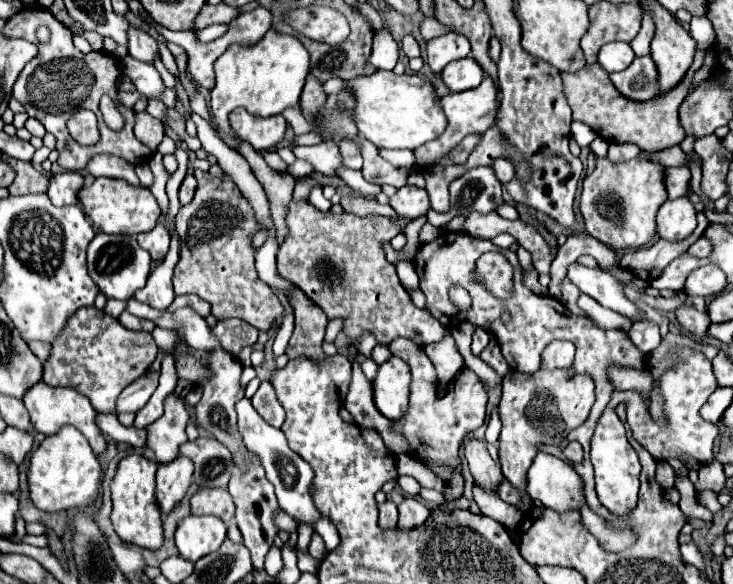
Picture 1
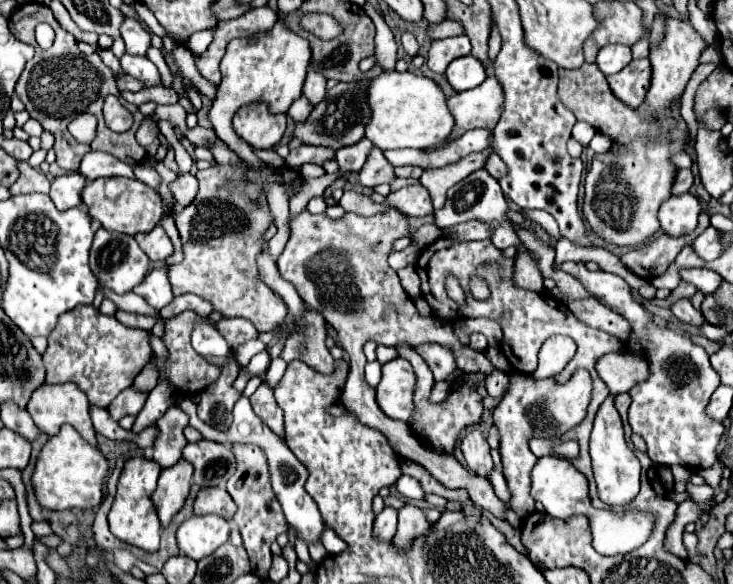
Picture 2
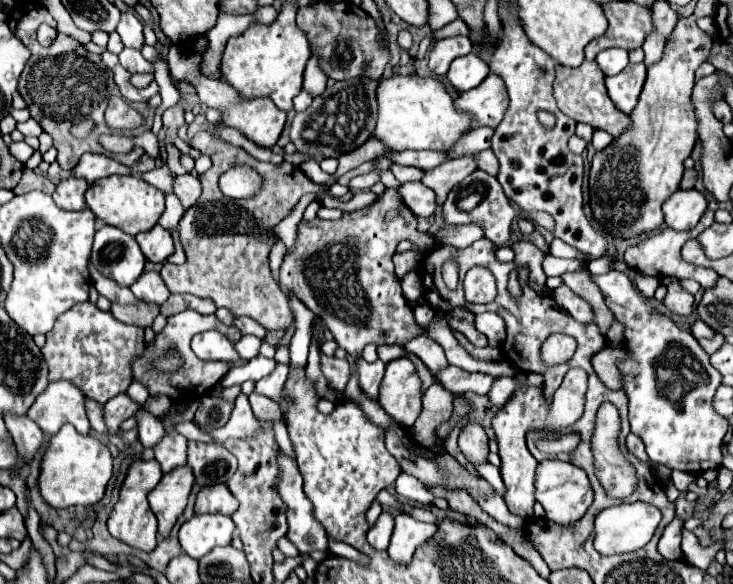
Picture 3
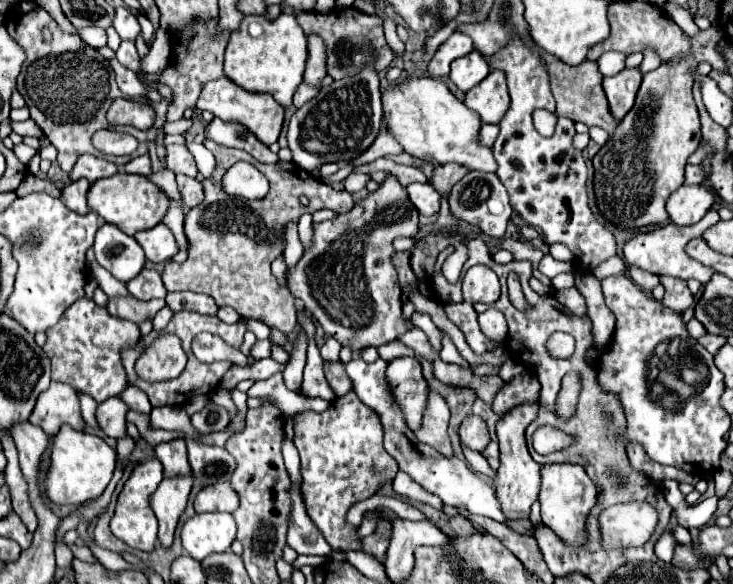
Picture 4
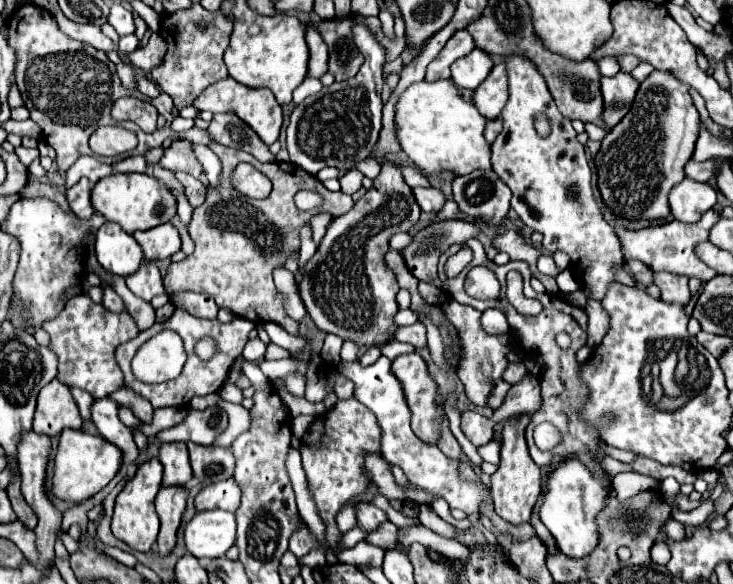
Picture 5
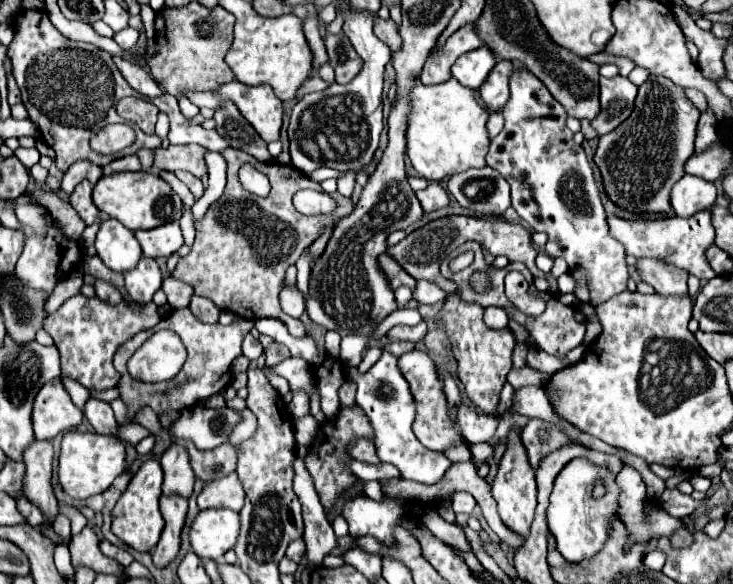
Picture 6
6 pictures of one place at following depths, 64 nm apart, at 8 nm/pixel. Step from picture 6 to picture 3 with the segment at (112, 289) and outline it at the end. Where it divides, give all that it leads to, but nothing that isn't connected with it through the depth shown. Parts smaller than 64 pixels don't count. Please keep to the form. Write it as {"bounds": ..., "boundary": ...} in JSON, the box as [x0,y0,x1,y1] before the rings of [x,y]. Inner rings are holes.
{"bounds":[110,302,160,326],"boundary":[[[114,302],[112,308],[110,308],[112,316],[124,324],[134,324],[134,326],[152,326],[154,318],[158,316],[160,312],[160,306],[158,304],[148,304],[148,302],[134,302],[134,304],[118,304]]]}

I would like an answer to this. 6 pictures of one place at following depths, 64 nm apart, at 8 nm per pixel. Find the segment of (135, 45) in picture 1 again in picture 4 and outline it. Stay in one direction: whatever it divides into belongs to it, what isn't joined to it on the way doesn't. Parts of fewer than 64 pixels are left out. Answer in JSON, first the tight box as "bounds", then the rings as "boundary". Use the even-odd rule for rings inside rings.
{"bounds":[112,8,140,40],"boundary":[[[116,8],[112,26],[116,28],[122,40],[136,40],[136,36],[140,34],[140,24],[136,20],[136,14],[128,8]]]}

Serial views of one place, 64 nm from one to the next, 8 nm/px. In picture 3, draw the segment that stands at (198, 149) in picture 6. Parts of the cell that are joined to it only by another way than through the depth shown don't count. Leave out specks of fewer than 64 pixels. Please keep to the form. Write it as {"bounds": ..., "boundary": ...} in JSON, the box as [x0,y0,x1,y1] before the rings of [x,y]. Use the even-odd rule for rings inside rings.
{"bounds":[166,146,190,174],"boundary":[[[170,146],[166,164],[168,164],[168,168],[170,168],[174,174],[186,174],[186,172],[190,172],[190,170],[186,170],[186,168],[182,166],[182,152],[180,152],[176,146]]]}

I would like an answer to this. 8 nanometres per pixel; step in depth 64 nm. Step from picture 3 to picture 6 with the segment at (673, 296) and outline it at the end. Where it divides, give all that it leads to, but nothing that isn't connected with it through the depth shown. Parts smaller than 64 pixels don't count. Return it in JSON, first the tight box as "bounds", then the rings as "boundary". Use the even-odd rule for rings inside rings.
{"bounds":[636,258,688,296],"boundary":[[[638,258],[636,270],[638,270],[638,276],[662,296],[688,294],[688,288],[686,288],[688,272],[684,272],[682,268],[676,268],[674,264],[664,264],[664,260],[656,260],[656,258]]]}

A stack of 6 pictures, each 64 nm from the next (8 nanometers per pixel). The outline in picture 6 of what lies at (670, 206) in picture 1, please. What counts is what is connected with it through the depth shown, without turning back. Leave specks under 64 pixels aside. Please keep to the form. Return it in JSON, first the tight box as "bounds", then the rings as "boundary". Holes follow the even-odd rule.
{"bounds":[670,174,716,218],"boundary":[[[686,174],[684,178],[680,178],[670,194],[670,204],[674,212],[682,218],[688,218],[694,212],[712,208],[714,200],[716,200],[716,186],[692,174]]]}

